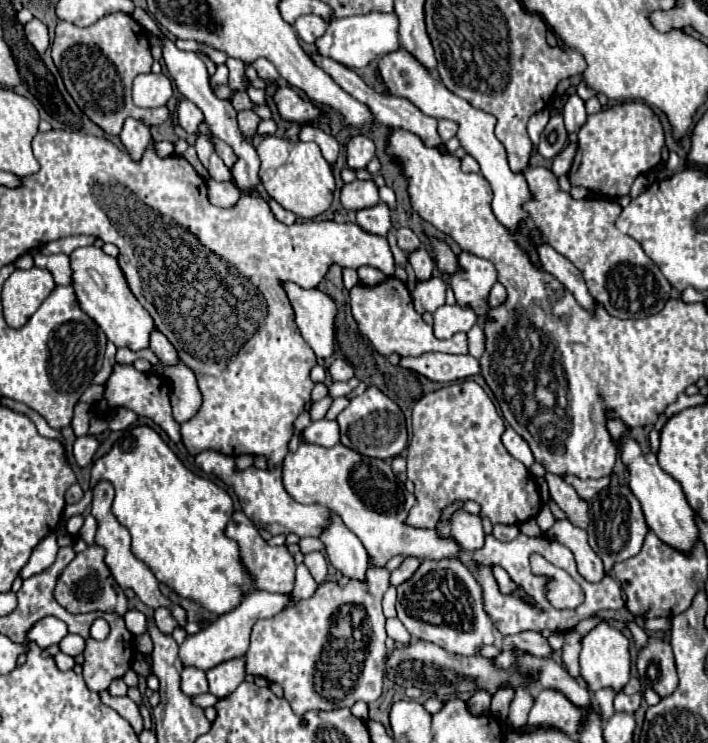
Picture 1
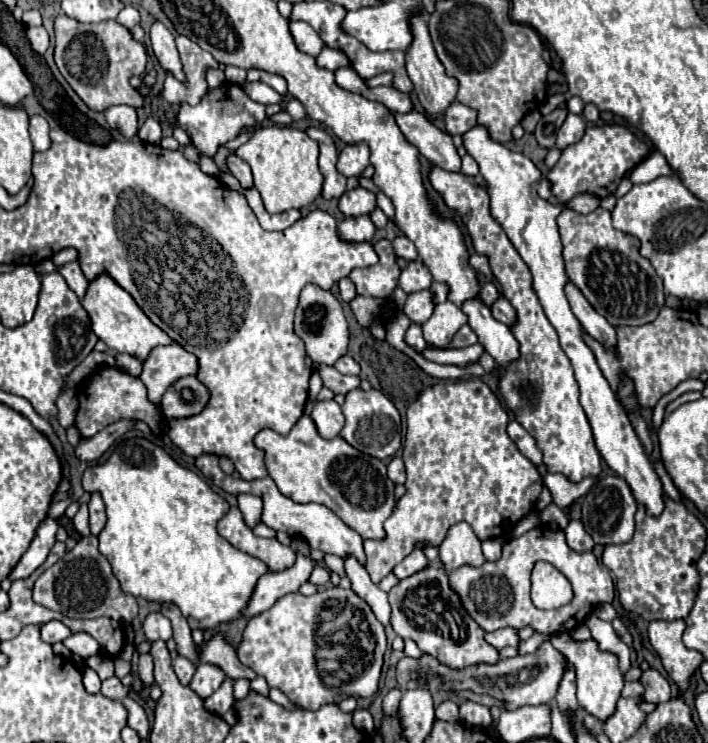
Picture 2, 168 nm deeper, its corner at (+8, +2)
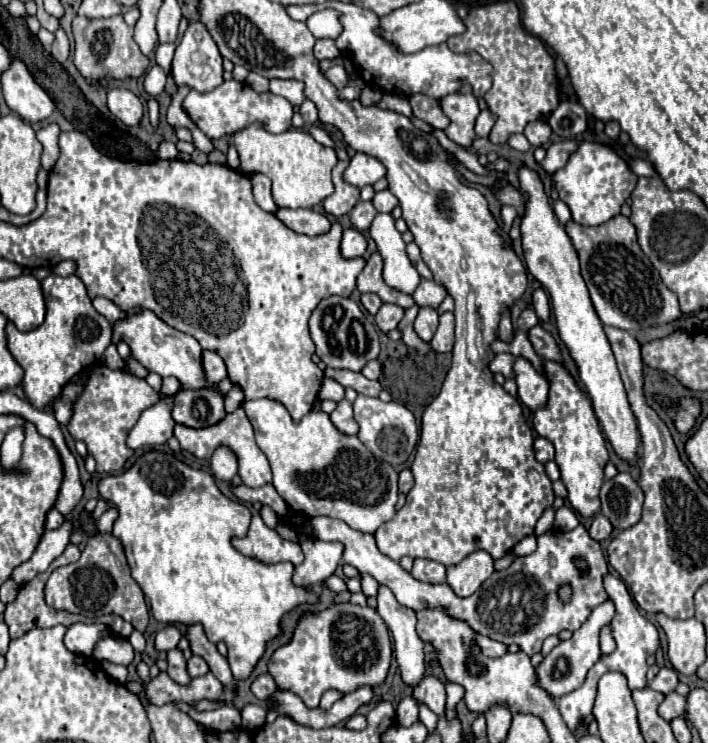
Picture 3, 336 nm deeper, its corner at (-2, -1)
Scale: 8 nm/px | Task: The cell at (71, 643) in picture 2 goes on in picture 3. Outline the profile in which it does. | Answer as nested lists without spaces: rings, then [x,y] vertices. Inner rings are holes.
[[[108,636],[108,638],[100,640],[100,644],[96,644],[94,658],[128,666],[134,660],[134,648],[130,646],[130,642],[126,638]]]

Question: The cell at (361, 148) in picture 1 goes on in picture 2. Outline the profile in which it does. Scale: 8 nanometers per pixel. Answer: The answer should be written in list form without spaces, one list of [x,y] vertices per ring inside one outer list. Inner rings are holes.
[[[350,143],[340,151],[338,171],[344,177],[350,177],[350,175],[358,177],[364,171],[364,167],[368,165],[368,157],[370,157],[370,151],[368,151],[366,143]]]

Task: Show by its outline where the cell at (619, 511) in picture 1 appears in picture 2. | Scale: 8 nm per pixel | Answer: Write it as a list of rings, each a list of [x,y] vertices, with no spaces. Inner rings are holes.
[[[600,477],[590,491],[582,499],[582,523],[586,533],[594,539],[596,545],[622,545],[632,539],[634,535],[634,515],[636,515],[636,501],[622,477]]]

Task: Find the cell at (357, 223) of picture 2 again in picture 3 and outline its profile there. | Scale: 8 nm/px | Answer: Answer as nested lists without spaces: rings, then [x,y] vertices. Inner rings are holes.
[[[350,228],[350,230],[344,230],[344,236],[342,236],[342,244],[340,244],[340,254],[342,258],[350,260],[350,258],[360,258],[366,250],[366,238]]]

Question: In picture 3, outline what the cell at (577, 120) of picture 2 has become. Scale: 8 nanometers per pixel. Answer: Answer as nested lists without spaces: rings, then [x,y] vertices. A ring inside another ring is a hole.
[[[570,140],[556,142],[556,144],[548,146],[546,158],[544,158],[542,162],[538,162],[538,166],[540,166],[544,172],[548,172],[548,174],[552,176],[552,174],[558,172],[560,168],[564,168],[568,156],[576,150],[576,146],[578,146],[578,142],[570,142]]]

